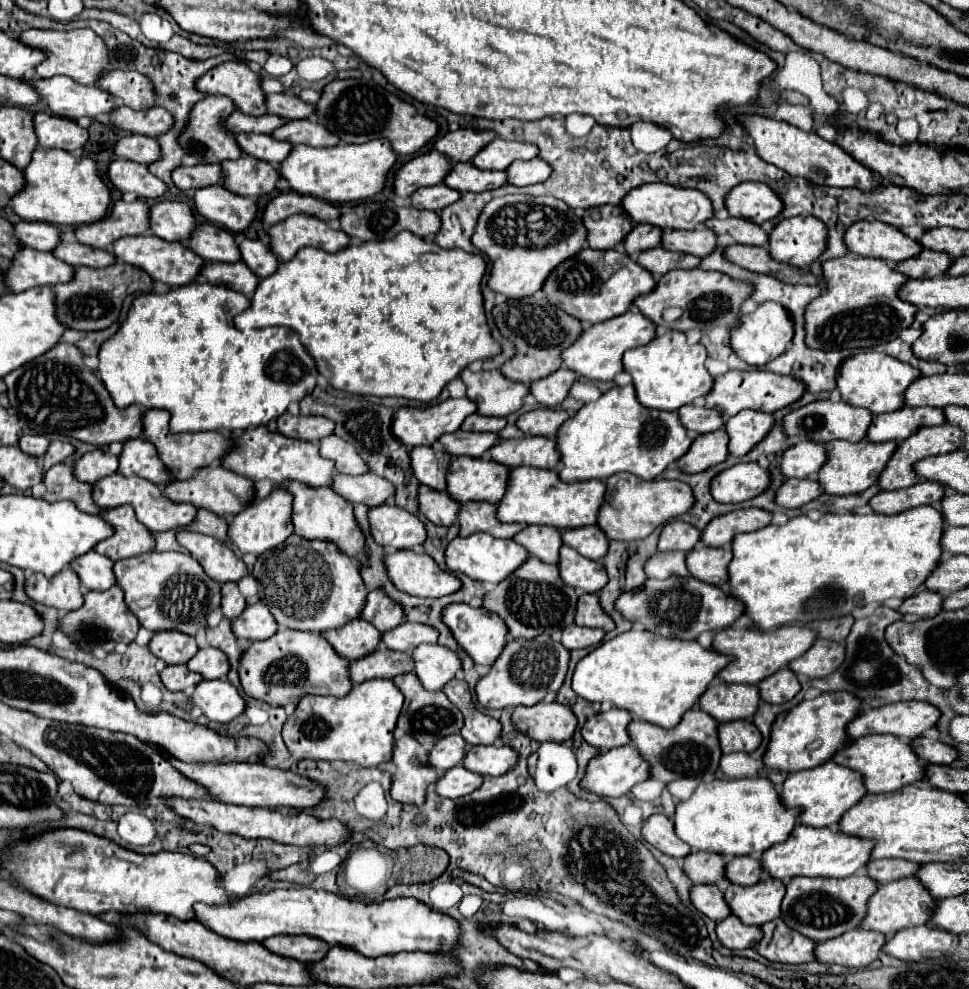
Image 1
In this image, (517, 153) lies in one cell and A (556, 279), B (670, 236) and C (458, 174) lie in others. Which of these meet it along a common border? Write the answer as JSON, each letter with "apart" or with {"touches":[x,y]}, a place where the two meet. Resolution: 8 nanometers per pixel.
{"A":"apart","B":"apart","C":{"touches":[485,169]}}

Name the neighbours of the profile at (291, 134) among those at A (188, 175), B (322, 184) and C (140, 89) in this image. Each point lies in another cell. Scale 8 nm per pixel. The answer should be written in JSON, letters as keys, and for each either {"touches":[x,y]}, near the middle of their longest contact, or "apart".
{"A":"apart","B":{"touches":[316,146]},"C":"apart"}

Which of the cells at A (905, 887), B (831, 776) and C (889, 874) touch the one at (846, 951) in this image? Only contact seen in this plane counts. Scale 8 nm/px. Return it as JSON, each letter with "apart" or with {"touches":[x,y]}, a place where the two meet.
{"A":{"touches":[874,930]},"B":"apart","C":"apart"}

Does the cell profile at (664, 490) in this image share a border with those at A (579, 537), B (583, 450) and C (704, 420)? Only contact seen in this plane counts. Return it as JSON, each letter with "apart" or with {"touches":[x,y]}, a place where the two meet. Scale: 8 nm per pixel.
{"A":{"touches":[603,531]},"B":{"touches":[635,474]},"C":"apart"}

